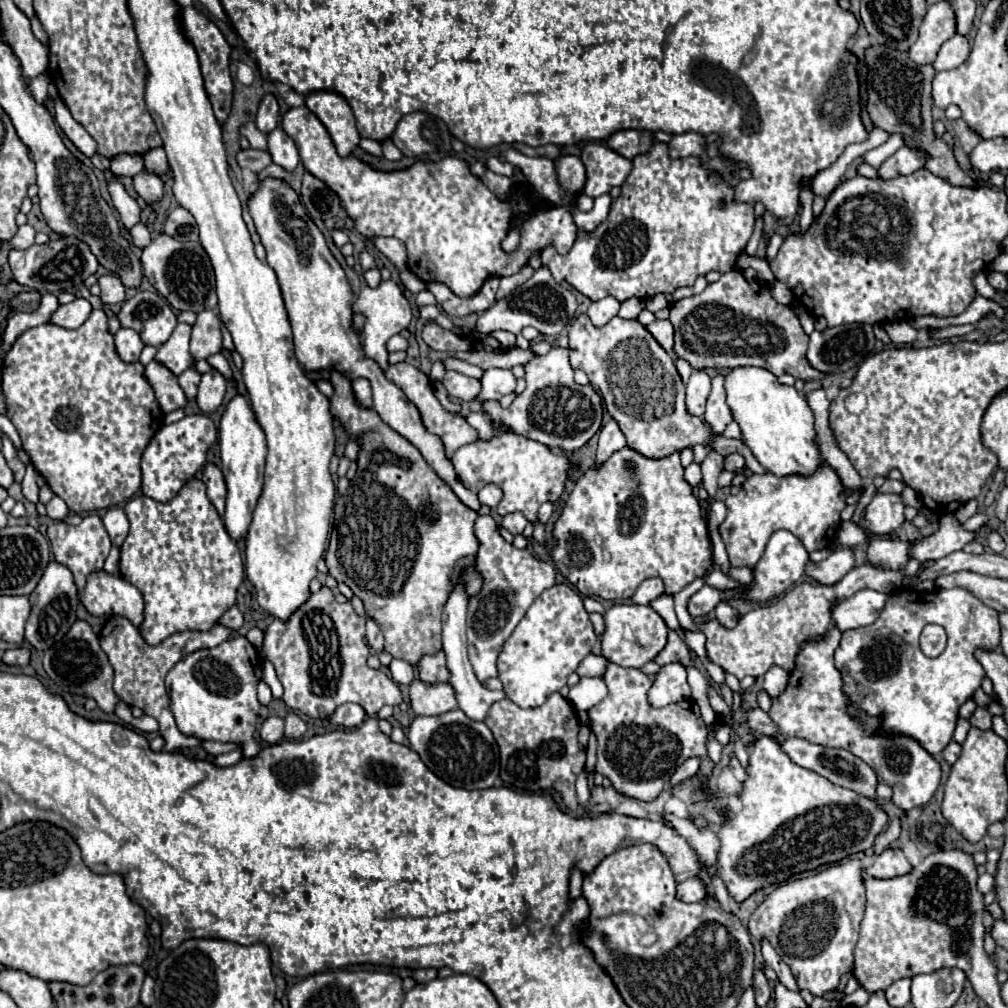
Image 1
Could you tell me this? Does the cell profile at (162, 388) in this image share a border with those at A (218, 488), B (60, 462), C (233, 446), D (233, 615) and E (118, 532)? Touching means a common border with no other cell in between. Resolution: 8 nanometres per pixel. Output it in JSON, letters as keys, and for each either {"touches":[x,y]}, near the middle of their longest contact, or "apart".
{"A":"apart","B":{"touches":[153,390]},"C":"apart","D":"apart","E":"apart"}

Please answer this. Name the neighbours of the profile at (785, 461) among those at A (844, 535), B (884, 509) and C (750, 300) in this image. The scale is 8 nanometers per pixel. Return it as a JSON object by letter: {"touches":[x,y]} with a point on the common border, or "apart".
{"A":"apart","B":"apart","C":{"touches":[756,366]}}

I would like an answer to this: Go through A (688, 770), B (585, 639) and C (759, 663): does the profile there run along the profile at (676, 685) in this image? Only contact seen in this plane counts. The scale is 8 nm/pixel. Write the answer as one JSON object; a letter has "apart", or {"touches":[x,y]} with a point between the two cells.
{"A":"apart","B":"apart","C":"apart"}

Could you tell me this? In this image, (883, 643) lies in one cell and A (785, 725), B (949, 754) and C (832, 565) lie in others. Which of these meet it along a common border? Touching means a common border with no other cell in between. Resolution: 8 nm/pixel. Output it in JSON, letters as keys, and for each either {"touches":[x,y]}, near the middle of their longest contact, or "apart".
{"A":{"touches":[871,716]},"B":{"touches":[945,747]},"C":"apart"}

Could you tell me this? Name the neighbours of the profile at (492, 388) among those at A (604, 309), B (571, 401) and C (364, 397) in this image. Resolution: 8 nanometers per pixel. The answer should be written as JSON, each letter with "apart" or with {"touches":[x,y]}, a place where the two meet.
{"A":"apart","B":{"touches":[491,399]},"C":"apart"}

